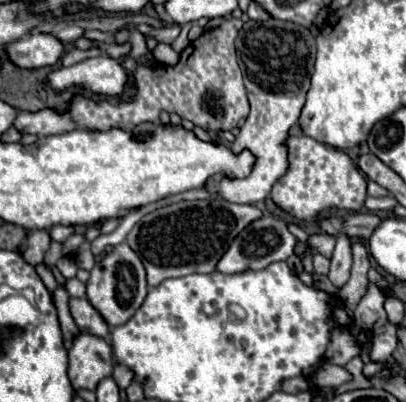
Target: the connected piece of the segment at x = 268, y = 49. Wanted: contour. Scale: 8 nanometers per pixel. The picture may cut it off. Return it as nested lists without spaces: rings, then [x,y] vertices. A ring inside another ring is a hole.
[[[275,18],[263,20],[263,22],[247,20],[243,24],[239,36],[237,36],[235,48],[237,48],[237,58],[239,58],[239,66],[241,66],[241,72],[243,72],[245,88],[247,88],[247,94],[249,94],[251,112],[249,112],[245,124],[241,126],[239,136],[231,144],[231,150],[233,152],[249,150],[255,156],[255,164],[251,168],[251,174],[245,176],[243,180],[227,180],[227,176],[215,176],[215,180],[207,180],[205,190],[209,194],[217,194],[219,198],[225,198],[227,202],[255,204],[255,202],[261,202],[269,196],[273,184],[287,170],[287,148],[283,146],[283,142],[289,134],[289,128],[297,124],[299,112],[305,104],[305,94],[309,90],[311,76],[313,76],[313,64],[315,64],[315,38],[309,32],[309,28],[295,24],[295,22],[285,22],[285,20],[275,20]]]

